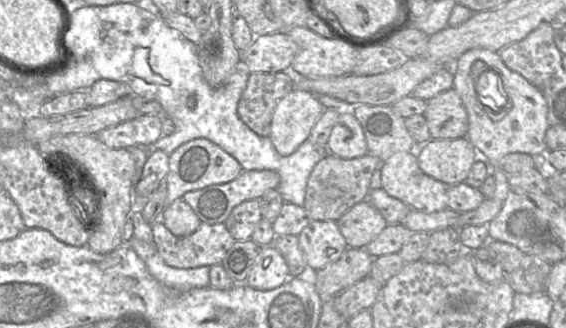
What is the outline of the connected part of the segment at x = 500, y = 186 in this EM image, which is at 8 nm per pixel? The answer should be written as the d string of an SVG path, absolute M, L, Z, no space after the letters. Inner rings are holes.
M474 48L463 53L455 62L445 62L444 67L451 69L454 80L453 88L460 96L468 115L467 138L480 151L480 156L490 166L490 174L495 179L495 190L492 199L504 202L510 193L507 174L499 168L499 161L510 153L525 153L531 156L545 156L548 149L545 143L545 132L549 128L548 105L542 92L519 73L509 69L502 61L499 52L483 48ZM477 61L485 62L488 69L494 69L502 79L507 94L512 98L513 106L508 114L499 121L492 121L486 110L478 106L476 100L471 66Z

